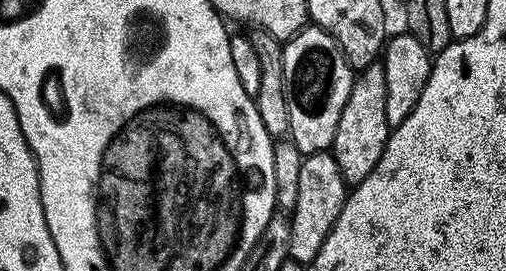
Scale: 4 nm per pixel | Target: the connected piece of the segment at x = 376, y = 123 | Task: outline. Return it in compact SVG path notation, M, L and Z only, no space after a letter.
M376 63L358 70L354 74L349 91L349 99L345 99L345 107L341 111L341 119L337 123L335 138L330 152L335 156L337 167L348 186L360 185L377 167L377 159L387 146L389 126L385 119L385 71L382 64Z

